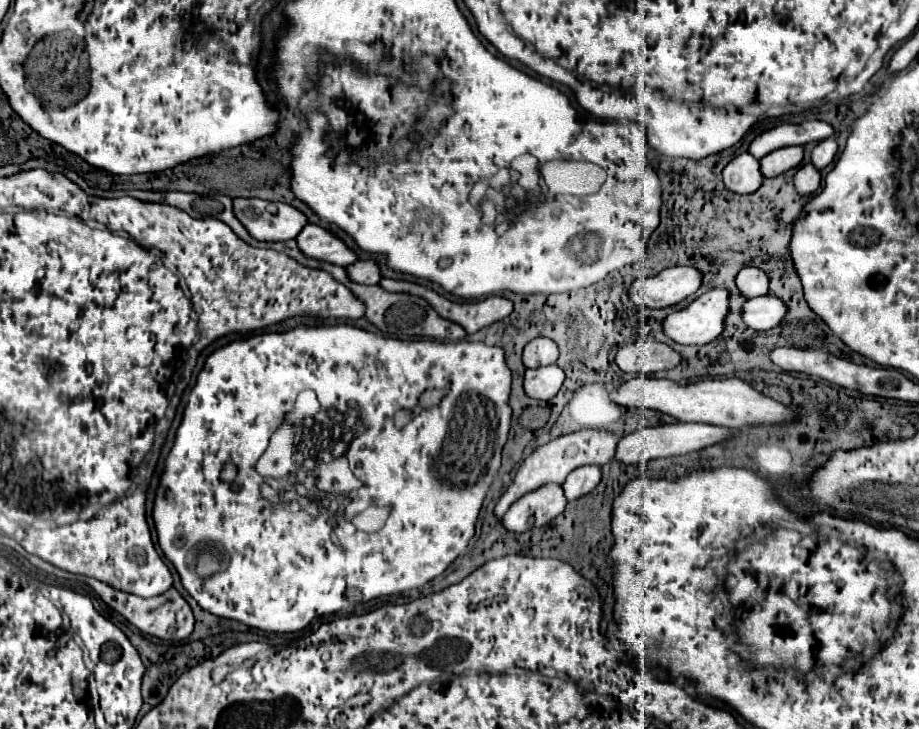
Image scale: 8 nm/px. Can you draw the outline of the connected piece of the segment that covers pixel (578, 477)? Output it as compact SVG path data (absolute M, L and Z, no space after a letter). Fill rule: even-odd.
M584 465L580 469L574 469L568 479L564 481L564 493L568 495L568 501L574 501L582 495L588 495L602 479L602 469L598 465Z

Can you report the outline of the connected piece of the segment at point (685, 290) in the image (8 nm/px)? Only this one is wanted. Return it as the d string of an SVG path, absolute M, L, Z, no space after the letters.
M670 267L656 277L642 277L630 287L630 299L648 309L668 309L692 297L702 285L696 267Z

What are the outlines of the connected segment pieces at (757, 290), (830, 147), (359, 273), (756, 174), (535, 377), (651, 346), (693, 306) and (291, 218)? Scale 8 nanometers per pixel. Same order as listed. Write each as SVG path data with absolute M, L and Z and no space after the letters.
M744 267L738 275L736 275L736 285L740 289L740 293L746 297L746 299L752 299L752 297L760 297L764 293L768 293L768 287L770 287L770 279L768 275L758 269L758 267Z
M824 139L824 141L820 141L820 143L816 145L816 149L812 151L812 163L814 163L814 167L820 169L820 171L822 171L824 167L828 167L828 165L834 161L836 151L838 151L838 145L836 145L834 139Z
M366 259L366 261L356 261L354 265L348 265L348 275L352 281L356 283L364 283L364 285L378 285L382 279L380 273L380 265L374 259Z
M742 153L726 165L722 179L726 189L744 195L744 193L754 193L762 185L764 175L760 171L760 161L750 153Z
M558 365L526 369L524 391L534 399L548 401L560 391L564 379L566 379L566 373Z
M638 339L632 345L626 345L616 355L616 365L626 373L658 373L666 369L674 369L680 365L682 355L674 351L666 343L658 343L652 339Z
M712 289L694 299L686 309L664 319L664 333L682 345L706 345L722 335L730 299L726 289Z
M234 199L236 217L260 241L296 239L308 225L308 217L292 205L262 199Z

